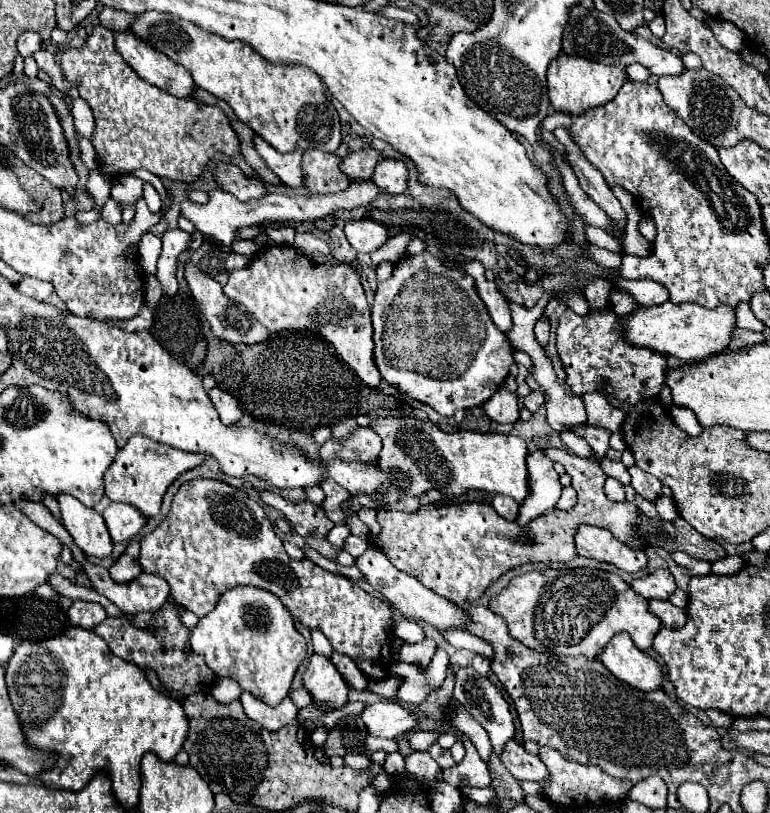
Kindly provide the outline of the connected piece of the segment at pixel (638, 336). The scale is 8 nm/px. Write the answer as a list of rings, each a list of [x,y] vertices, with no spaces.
[[[671,301],[649,309],[639,307],[629,317],[621,317],[621,323],[625,325],[625,337],[629,343],[649,347],[665,355],[673,355],[685,363],[725,353],[737,327],[735,309],[731,305],[719,305],[717,309],[707,309],[697,303],[675,305]]]

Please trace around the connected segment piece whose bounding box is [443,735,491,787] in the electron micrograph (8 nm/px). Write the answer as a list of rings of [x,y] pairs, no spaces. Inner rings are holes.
[[[465,735],[461,737],[461,742],[465,746],[465,759],[455,767],[445,769],[443,779],[455,787],[459,787],[463,781],[471,787],[491,787],[491,773],[487,771],[487,765],[479,757],[475,745]]]

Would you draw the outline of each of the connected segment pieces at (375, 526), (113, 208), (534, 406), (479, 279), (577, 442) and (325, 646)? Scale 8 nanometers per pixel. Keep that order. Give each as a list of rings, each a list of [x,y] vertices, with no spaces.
[[[359,509],[359,519],[371,529],[371,533],[379,533],[379,523],[375,521],[375,515],[377,515],[377,511],[375,509]]]
[[[109,199],[107,205],[105,205],[105,209],[103,209],[103,213],[101,213],[101,217],[103,217],[107,223],[117,225],[117,223],[121,223],[121,209],[119,209],[117,205],[113,205],[113,201]]]
[[[531,391],[531,393],[523,399],[523,405],[525,405],[531,413],[535,413],[543,403],[545,403],[545,395],[543,395],[541,391]]]
[[[469,261],[463,265],[465,265],[465,271],[469,271],[475,277],[475,289],[477,289],[479,297],[483,297],[491,319],[503,333],[507,333],[513,327],[513,323],[511,323],[511,309],[509,309],[509,301],[507,301],[505,293],[499,289],[499,285],[495,281],[485,279],[483,263]]]
[[[561,433],[561,441],[563,441],[575,455],[579,455],[579,457],[585,457],[587,451],[589,451],[587,441],[585,441],[583,437],[575,435],[575,433]]]
[[[313,629],[313,631],[311,631],[311,639],[313,639],[313,649],[315,649],[315,653],[327,655],[327,657],[333,653],[331,643],[329,643],[329,639],[321,633],[321,629]]]

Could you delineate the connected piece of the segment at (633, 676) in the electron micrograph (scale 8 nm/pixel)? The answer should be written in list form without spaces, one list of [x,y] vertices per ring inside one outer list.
[[[617,633],[599,653],[599,661],[627,685],[651,691],[661,687],[661,667],[643,651],[635,649],[627,633]]]

